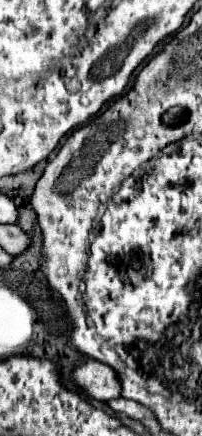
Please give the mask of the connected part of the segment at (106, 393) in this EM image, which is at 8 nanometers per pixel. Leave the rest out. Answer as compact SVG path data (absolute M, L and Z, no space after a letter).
M81 356L77 366L71 374L77 388L81 388L87 396L95 400L113 400L119 398L121 386L117 380L117 374L103 362L93 360L89 356Z

